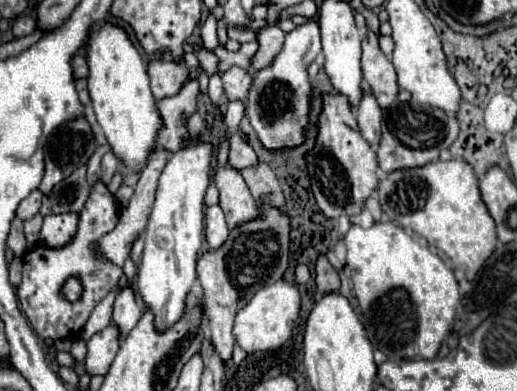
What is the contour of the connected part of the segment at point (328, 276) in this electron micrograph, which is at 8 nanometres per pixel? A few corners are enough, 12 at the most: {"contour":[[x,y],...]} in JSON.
{"contour":[[326,256],[316,262],[316,288],[320,294],[340,290],[338,272]]}

